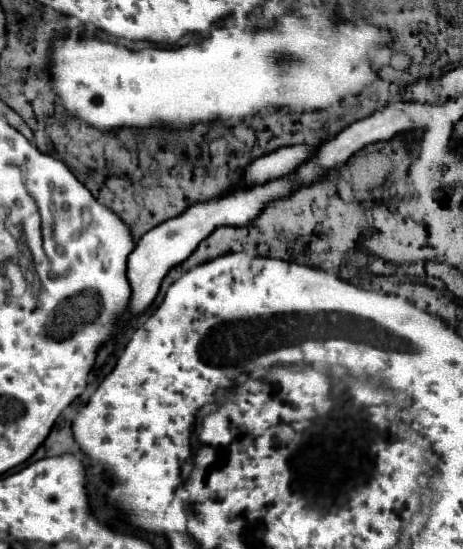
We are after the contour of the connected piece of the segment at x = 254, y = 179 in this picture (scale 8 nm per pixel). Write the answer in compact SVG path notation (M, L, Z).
M287 146L285 150L275 150L273 154L265 154L265 158L257 158L249 170L245 170L245 186L261 184L271 178L281 178L297 166L297 162L307 160L313 154L313 146Z

